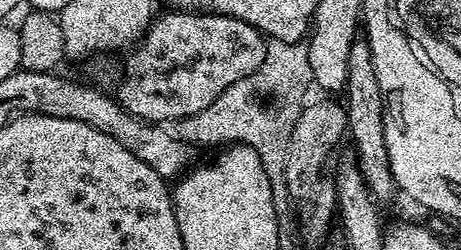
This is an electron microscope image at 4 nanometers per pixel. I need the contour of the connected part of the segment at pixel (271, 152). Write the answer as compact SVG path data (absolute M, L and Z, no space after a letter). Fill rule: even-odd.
M303 41L268 42L265 61L261 61L261 69L229 85L229 89L225 89L225 93L221 93L221 97L217 97L217 101L209 105L209 109L201 109L201 113L193 113L188 119L178 120L178 138L200 148L207 147L210 143L219 143L218 145L243 143L261 159L261 165L271 179L272 191L282 192L291 127L304 102L303 94L313 87L307 46L308 44ZM259 95L272 95L271 107L266 107L259 100Z

